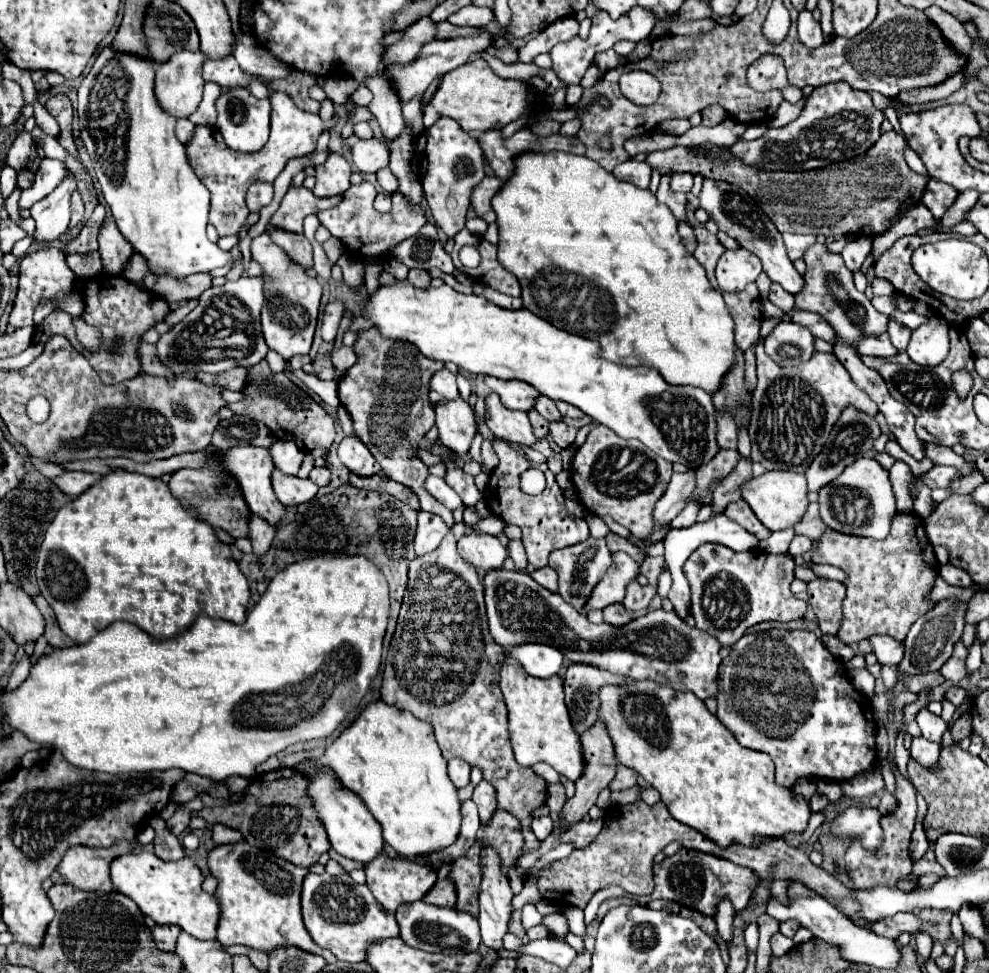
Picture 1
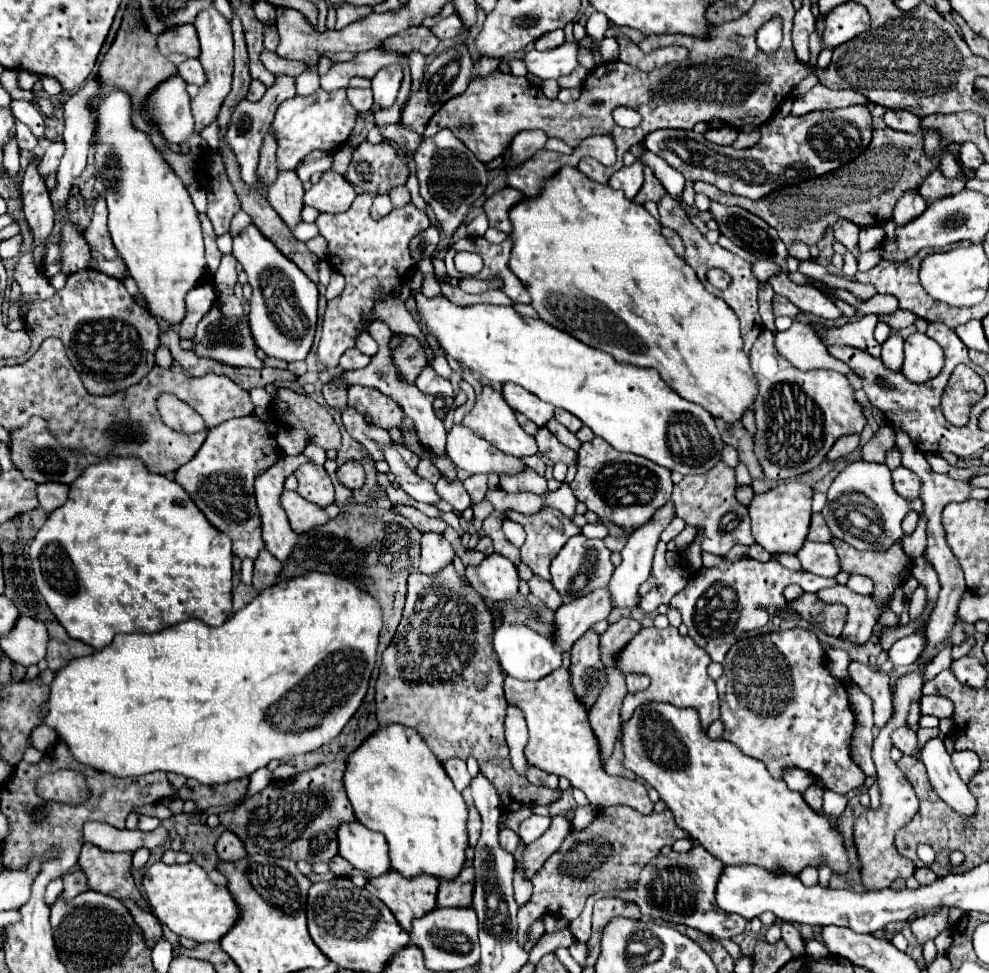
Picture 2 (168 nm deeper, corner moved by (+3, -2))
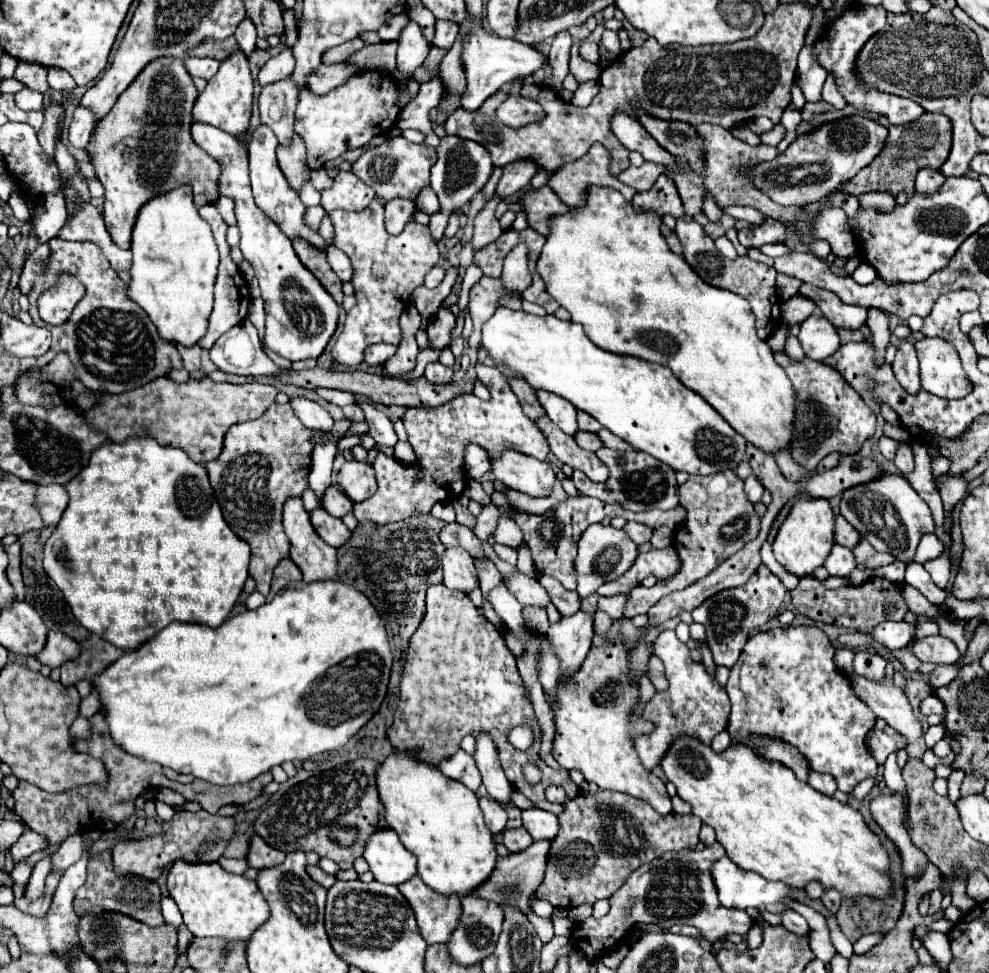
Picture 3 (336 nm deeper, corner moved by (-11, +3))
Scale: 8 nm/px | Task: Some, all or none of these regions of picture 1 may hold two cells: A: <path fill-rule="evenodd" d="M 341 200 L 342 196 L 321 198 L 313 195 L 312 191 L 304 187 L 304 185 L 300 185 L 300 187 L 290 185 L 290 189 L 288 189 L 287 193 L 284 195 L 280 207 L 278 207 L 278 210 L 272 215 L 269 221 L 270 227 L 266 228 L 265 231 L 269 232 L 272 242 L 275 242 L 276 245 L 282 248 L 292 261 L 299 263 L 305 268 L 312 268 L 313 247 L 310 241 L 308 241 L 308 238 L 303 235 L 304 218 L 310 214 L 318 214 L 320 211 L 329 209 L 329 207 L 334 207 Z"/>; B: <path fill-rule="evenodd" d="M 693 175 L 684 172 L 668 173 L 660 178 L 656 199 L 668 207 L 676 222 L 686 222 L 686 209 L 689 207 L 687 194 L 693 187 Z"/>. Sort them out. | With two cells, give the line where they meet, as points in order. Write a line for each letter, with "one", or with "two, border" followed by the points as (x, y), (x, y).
A: two, border (270, 227), (281, 227), (291, 232), (302, 234)
B: two, border (671, 173), (669, 186), (674, 191), (686, 194)

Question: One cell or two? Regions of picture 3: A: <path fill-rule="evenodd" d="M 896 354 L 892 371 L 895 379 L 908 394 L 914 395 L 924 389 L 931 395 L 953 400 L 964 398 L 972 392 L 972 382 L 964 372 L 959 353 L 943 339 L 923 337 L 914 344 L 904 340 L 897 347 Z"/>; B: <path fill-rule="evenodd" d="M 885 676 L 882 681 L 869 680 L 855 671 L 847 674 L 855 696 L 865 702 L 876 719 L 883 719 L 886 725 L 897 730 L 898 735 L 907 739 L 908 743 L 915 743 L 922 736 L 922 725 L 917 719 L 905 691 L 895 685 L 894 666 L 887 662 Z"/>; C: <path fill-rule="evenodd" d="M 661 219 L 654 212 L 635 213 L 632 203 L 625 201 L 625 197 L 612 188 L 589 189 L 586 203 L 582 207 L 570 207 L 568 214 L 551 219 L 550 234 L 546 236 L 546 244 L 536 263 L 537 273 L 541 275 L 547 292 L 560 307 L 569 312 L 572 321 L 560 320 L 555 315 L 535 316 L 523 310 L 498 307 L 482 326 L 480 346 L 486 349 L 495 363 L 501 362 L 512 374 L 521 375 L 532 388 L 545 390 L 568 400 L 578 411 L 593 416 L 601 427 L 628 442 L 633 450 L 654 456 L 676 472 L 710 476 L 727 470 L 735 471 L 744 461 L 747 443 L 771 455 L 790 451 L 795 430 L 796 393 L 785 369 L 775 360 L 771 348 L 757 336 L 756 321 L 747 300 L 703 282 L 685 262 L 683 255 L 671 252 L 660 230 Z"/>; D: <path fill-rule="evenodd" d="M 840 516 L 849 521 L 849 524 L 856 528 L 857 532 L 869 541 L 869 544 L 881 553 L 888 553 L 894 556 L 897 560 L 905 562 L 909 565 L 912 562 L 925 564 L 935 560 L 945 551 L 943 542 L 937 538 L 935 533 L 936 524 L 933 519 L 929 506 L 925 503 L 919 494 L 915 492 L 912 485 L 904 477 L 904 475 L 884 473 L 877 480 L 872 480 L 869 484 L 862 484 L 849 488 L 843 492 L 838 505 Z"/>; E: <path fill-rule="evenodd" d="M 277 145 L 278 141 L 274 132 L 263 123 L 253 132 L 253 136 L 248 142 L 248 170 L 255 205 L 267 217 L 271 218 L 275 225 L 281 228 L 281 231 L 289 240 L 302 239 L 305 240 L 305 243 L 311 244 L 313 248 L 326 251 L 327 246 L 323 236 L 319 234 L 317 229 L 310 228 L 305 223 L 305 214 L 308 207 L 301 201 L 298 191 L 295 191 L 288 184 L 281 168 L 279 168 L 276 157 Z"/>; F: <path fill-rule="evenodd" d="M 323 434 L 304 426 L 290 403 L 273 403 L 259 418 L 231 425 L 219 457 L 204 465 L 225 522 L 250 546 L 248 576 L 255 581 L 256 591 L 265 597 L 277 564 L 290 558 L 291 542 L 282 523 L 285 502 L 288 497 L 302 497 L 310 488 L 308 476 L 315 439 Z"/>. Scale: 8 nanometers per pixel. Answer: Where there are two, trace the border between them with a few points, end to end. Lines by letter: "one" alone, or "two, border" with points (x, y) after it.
A: two, border (914, 344), (919, 362), (919, 376), (922, 388)
B: one
C: two, border (571, 321), (575, 321), (598, 347), (616, 354), (632, 355), (665, 365), (748, 442)
D: two, border (933, 534), (925, 534), (920, 539), (914, 554), (906, 563)
E: one
F: one

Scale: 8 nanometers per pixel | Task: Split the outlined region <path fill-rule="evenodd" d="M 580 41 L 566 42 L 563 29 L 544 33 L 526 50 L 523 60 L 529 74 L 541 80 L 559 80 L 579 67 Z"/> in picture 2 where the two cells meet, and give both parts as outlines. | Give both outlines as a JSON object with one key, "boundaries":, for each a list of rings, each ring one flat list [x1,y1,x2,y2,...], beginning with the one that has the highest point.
{"boundaries":[[[555,29,541,35,537,41,534,41,533,47,537,51,544,51,544,49,557,48,564,42,566,42,566,37,563,29]],[[564,42,557,48,544,51,529,47,523,57,529,74,536,75,541,80,559,80,561,76,573,73,580,66,579,51,584,49,579,42]]]}

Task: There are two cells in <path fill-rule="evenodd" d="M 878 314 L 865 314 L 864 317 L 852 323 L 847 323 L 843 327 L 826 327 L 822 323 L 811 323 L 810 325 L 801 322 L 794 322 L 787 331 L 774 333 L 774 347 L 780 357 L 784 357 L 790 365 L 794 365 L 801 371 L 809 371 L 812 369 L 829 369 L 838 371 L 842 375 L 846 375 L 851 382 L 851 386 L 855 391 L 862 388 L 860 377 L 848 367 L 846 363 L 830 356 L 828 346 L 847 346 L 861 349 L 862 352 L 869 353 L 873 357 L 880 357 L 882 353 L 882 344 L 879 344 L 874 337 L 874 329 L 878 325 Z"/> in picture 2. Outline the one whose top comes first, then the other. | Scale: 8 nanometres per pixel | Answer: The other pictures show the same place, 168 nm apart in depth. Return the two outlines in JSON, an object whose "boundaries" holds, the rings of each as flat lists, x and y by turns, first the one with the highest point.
{"boundaries":[[[865,314,864,317,843,327,826,327,822,323,811,323,810,326,819,336,819,339,828,346,847,346,861,349,873,357,880,357,882,344,879,344,874,337,874,329,878,325,878,314]],[[794,322,787,331,774,333,774,347,780,357,801,371,829,369,846,375,855,391,862,388,860,377,846,363,830,356,828,348,810,325]]]}

